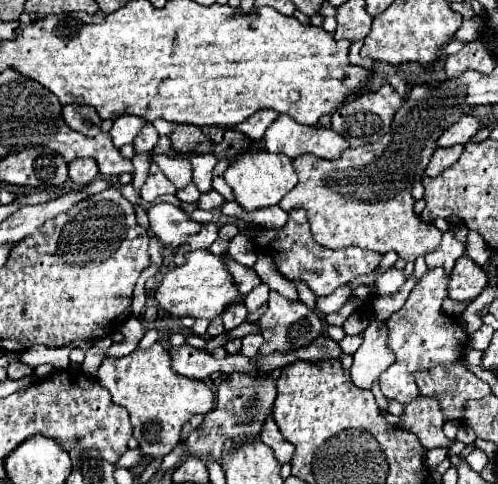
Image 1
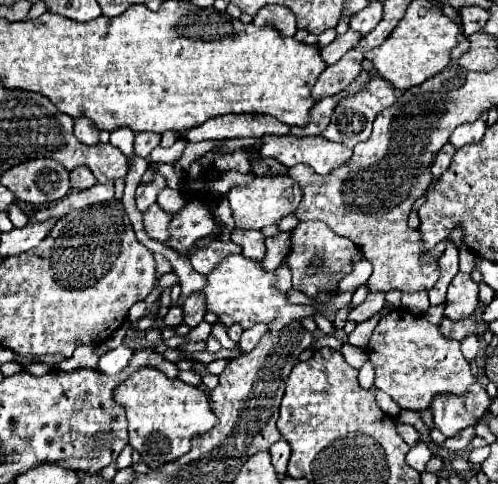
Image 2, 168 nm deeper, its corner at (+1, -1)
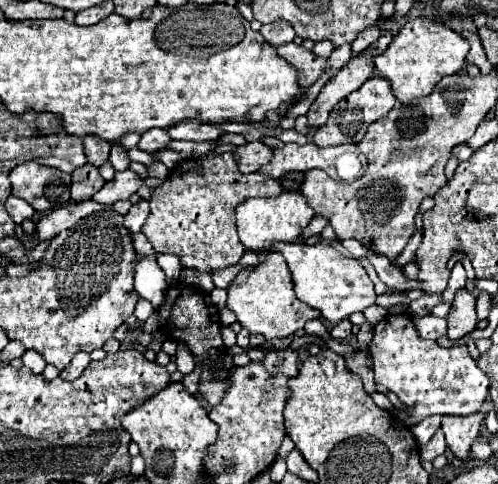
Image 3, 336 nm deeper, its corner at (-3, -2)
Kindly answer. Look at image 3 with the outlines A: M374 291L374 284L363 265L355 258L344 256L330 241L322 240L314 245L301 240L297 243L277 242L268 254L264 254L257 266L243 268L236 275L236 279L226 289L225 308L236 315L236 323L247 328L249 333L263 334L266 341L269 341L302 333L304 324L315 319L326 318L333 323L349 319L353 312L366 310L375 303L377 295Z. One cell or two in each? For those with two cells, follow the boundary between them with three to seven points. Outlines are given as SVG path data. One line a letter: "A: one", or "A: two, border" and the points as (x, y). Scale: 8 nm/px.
A: two, border (271, 250), (276, 251), (285, 260), (295, 294), (304, 303), (315, 307), (322, 317)

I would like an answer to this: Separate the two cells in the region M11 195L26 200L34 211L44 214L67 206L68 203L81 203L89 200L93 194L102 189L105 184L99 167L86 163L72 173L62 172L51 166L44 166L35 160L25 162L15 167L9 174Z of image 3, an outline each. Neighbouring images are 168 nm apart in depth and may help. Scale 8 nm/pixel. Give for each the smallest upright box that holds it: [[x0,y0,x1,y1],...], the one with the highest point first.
[[9,160,71,214],[71,163,105,203]]

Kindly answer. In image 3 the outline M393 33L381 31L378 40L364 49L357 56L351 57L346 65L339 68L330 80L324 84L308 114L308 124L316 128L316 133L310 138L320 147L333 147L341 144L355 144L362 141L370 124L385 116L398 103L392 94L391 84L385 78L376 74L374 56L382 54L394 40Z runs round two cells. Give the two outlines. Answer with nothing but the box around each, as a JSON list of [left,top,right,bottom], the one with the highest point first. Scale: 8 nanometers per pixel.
[[305,31,394,129],[310,74,398,147]]

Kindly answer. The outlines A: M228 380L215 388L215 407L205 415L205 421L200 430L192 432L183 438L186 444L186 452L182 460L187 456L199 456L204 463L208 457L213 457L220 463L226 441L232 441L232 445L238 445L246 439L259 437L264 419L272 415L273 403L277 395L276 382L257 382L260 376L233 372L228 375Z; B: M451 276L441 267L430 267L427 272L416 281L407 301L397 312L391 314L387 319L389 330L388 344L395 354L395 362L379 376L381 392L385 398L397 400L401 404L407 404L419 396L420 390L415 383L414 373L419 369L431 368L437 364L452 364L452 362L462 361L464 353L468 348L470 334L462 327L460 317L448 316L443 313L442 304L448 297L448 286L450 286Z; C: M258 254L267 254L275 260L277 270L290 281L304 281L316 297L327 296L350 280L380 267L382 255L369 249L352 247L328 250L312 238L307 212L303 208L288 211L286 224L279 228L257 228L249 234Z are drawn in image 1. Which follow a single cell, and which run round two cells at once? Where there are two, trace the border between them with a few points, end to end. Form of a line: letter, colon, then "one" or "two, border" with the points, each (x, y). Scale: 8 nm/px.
A: one
B: one
C: one

